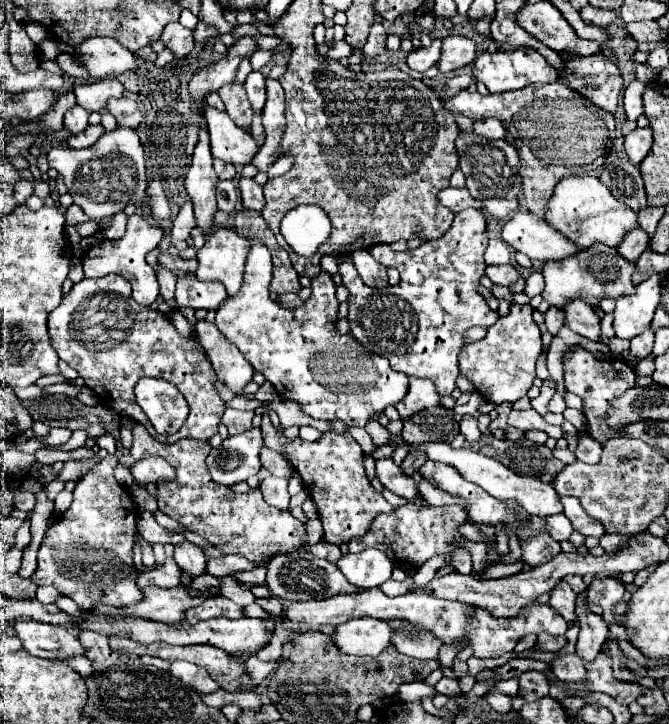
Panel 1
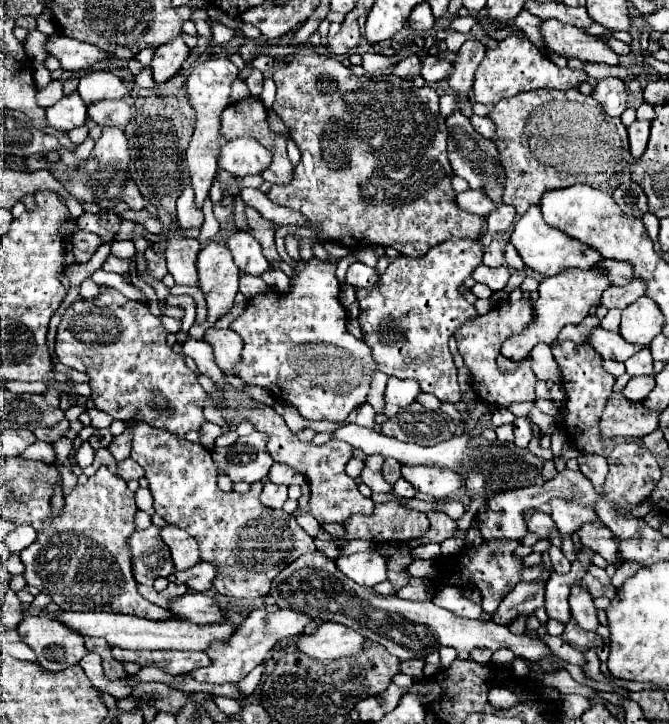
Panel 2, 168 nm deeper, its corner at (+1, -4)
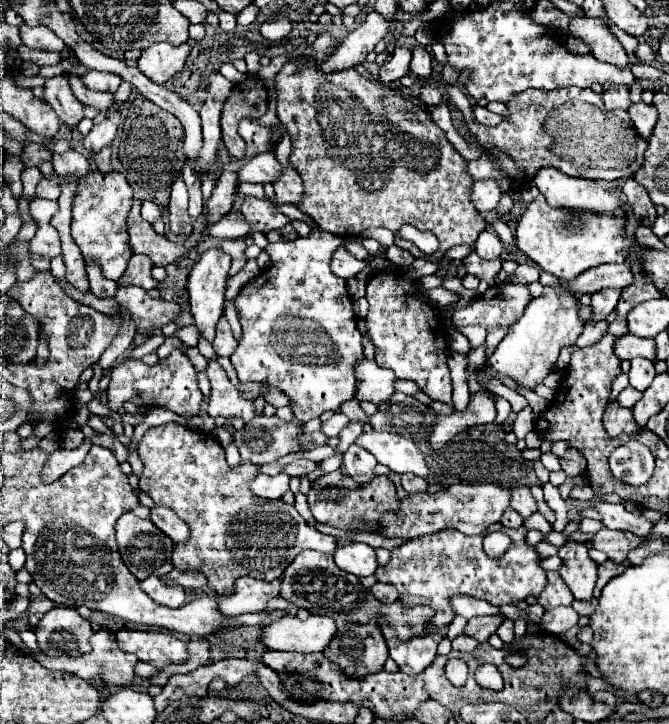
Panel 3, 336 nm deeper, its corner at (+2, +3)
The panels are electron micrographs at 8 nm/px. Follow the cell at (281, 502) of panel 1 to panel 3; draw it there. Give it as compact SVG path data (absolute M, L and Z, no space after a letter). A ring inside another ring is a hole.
M259 473L253 481L251 481L251 491L257 495L257 497L263 497L263 499L281 499L281 495L285 491L289 491L289 475L285 473L279 473L275 477L269 477L265 473Z

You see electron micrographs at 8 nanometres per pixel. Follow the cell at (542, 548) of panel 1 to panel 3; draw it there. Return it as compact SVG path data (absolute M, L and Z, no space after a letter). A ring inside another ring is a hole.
M495 615L495 617L473 617L473 619L467 621L467 625L463 629L463 635L475 637L479 643L485 643L497 631L497 627L501 625L503 619L505 619L503 615Z

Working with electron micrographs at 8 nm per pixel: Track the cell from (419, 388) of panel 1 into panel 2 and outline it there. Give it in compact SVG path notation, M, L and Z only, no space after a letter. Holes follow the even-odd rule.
M388 378L386 392L384 392L384 400L386 400L384 414L388 418L392 418L394 414L398 414L400 408L410 406L420 392L422 390L418 386L418 380L412 380L412 378L406 378L406 380L402 380L402 378Z

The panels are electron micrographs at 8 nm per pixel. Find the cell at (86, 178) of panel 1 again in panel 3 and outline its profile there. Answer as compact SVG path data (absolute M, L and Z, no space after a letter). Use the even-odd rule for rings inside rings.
M105 119L97 125L93 125L93 129L85 135L83 145L85 147L95 147L95 149L103 149L105 145L111 145L113 139L117 135L117 127L111 119Z

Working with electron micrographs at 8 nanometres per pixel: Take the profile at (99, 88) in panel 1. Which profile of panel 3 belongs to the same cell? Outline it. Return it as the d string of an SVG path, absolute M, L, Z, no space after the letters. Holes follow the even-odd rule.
M89 71L87 75L81 77L83 83L93 89L93 91L109 91L109 93L115 93L117 87L121 85L121 77L115 75L115 73L101 73L101 71Z

